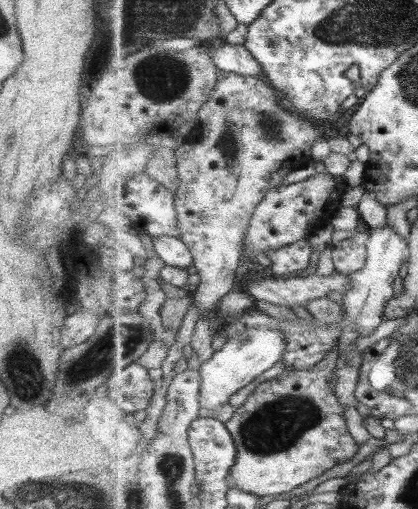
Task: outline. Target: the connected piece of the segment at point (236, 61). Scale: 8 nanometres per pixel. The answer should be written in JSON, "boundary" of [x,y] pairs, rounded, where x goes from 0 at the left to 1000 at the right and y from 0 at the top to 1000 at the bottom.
{"boundary":[[[505,86],[507,112],[529,139],[557,141],[577,149],[632,153],[632,138],[622,122],[586,86]]]}

